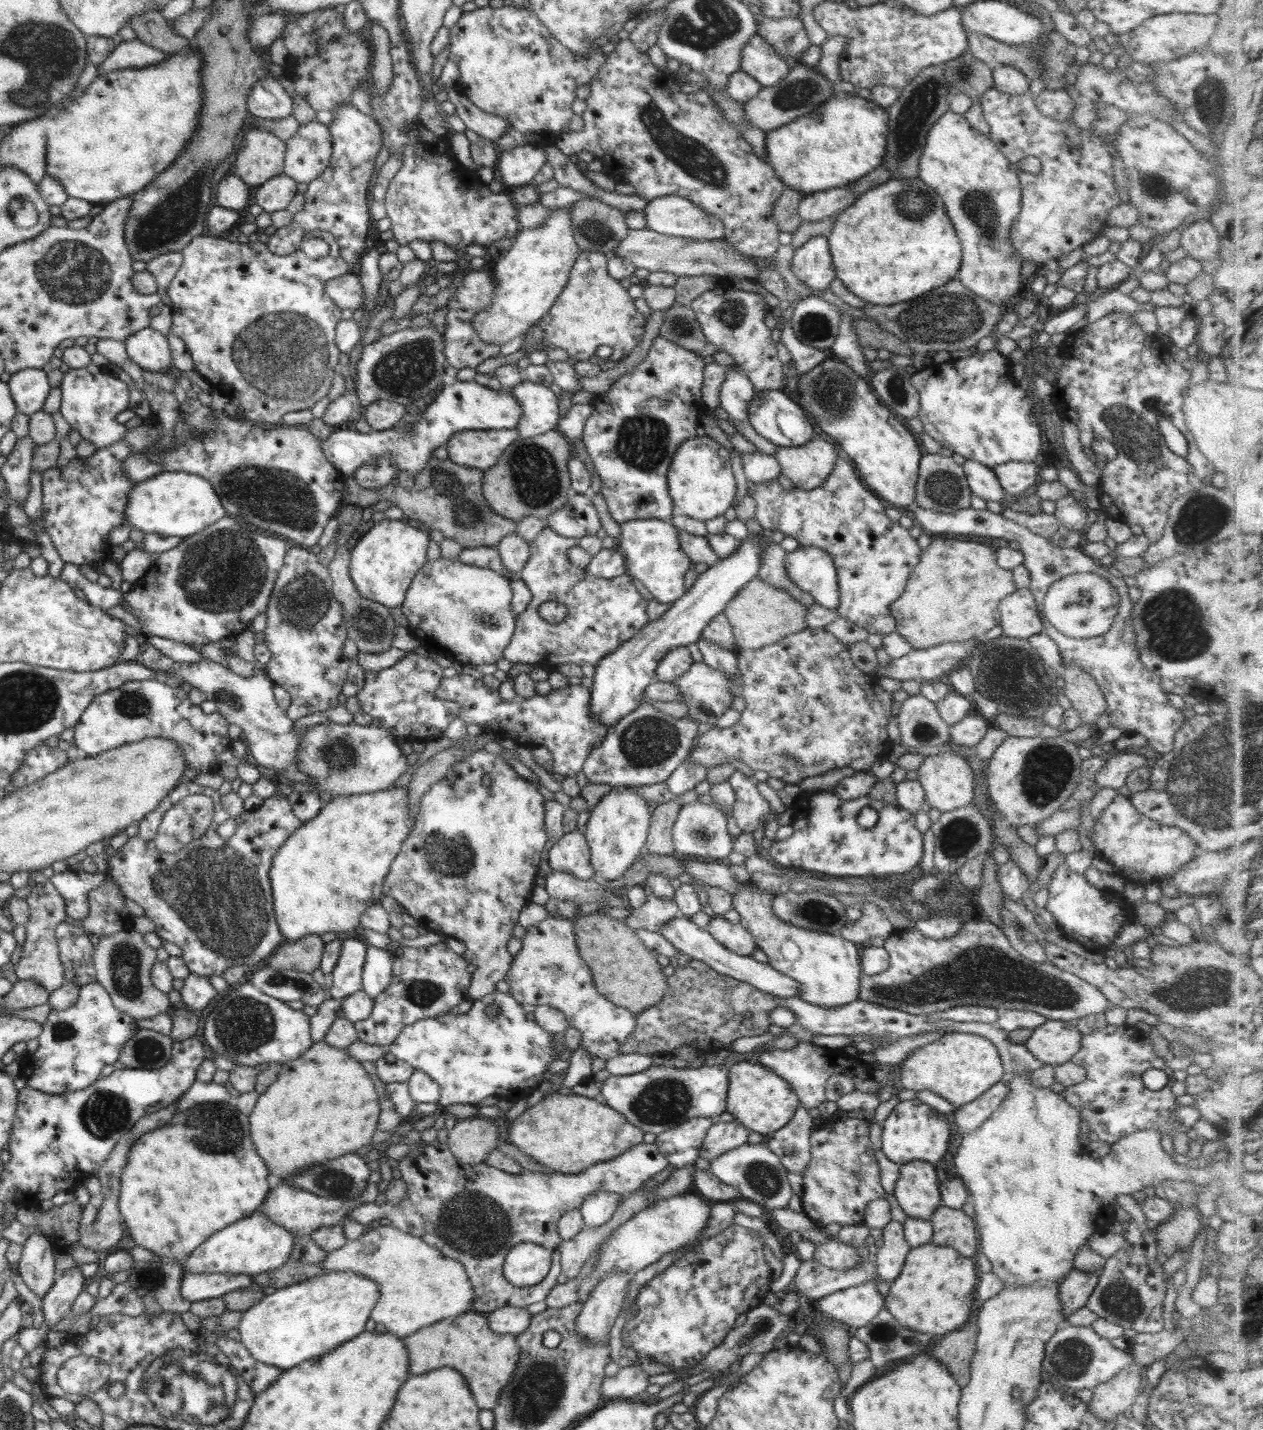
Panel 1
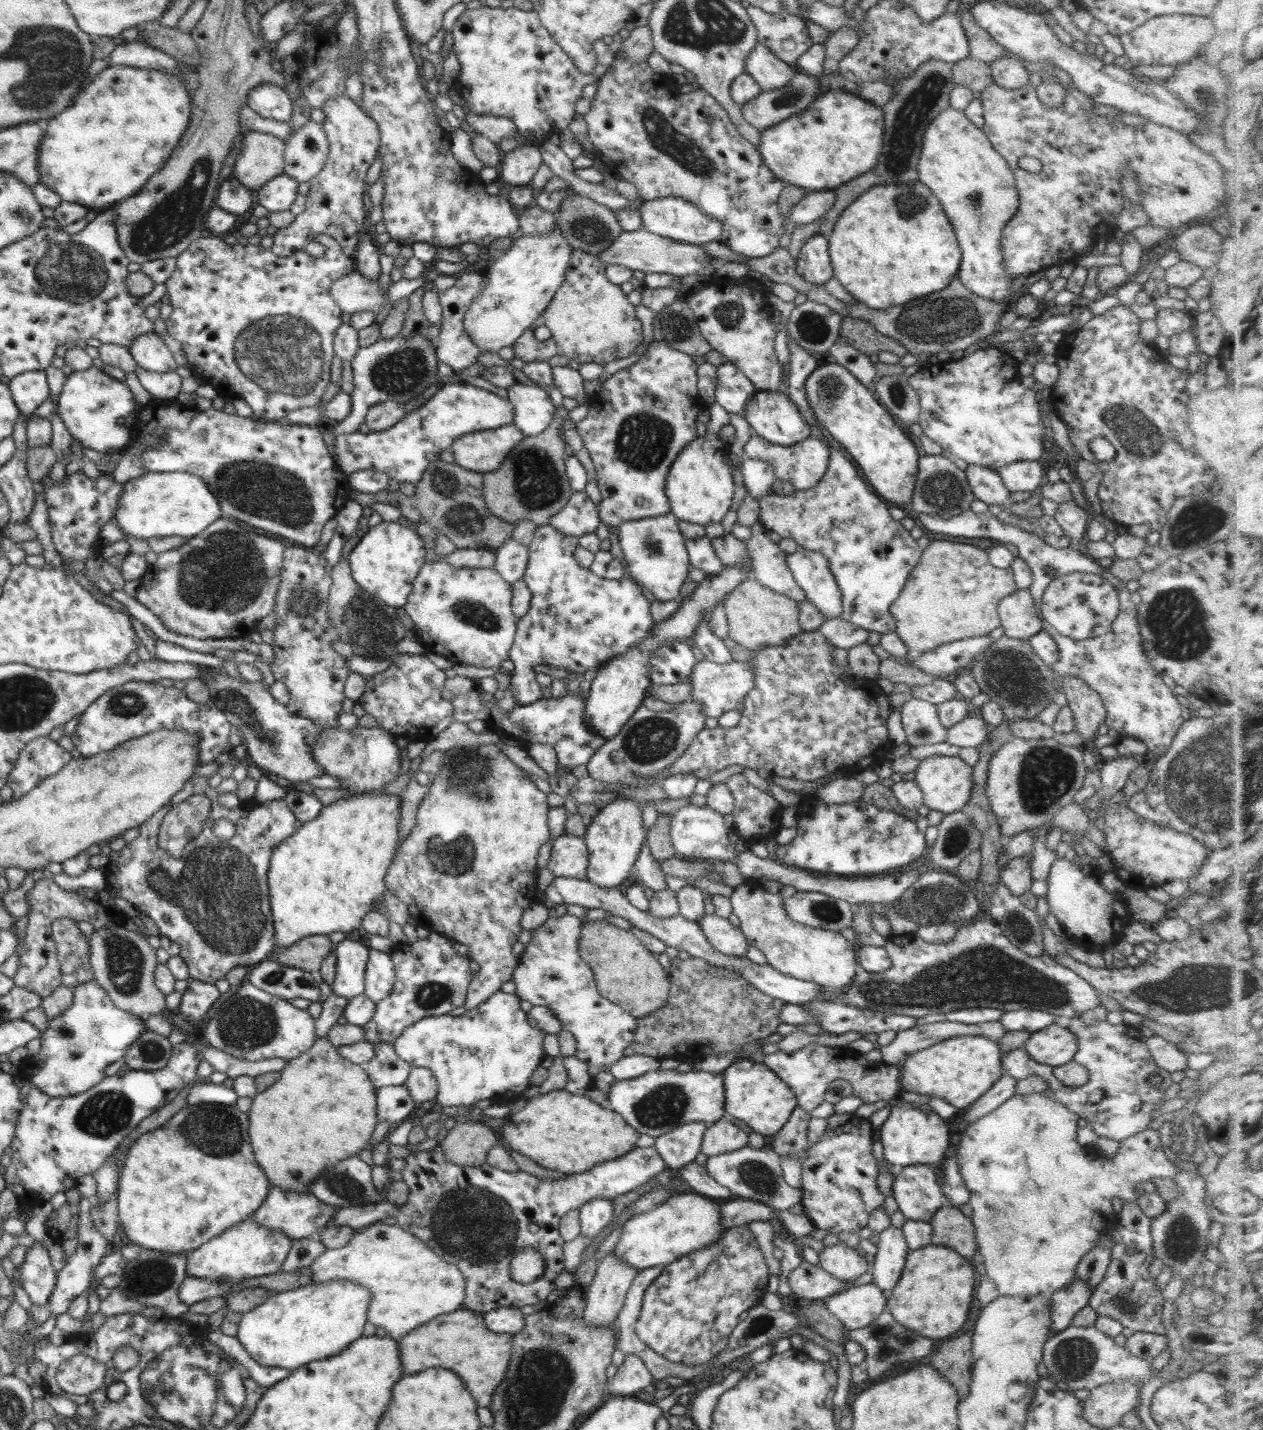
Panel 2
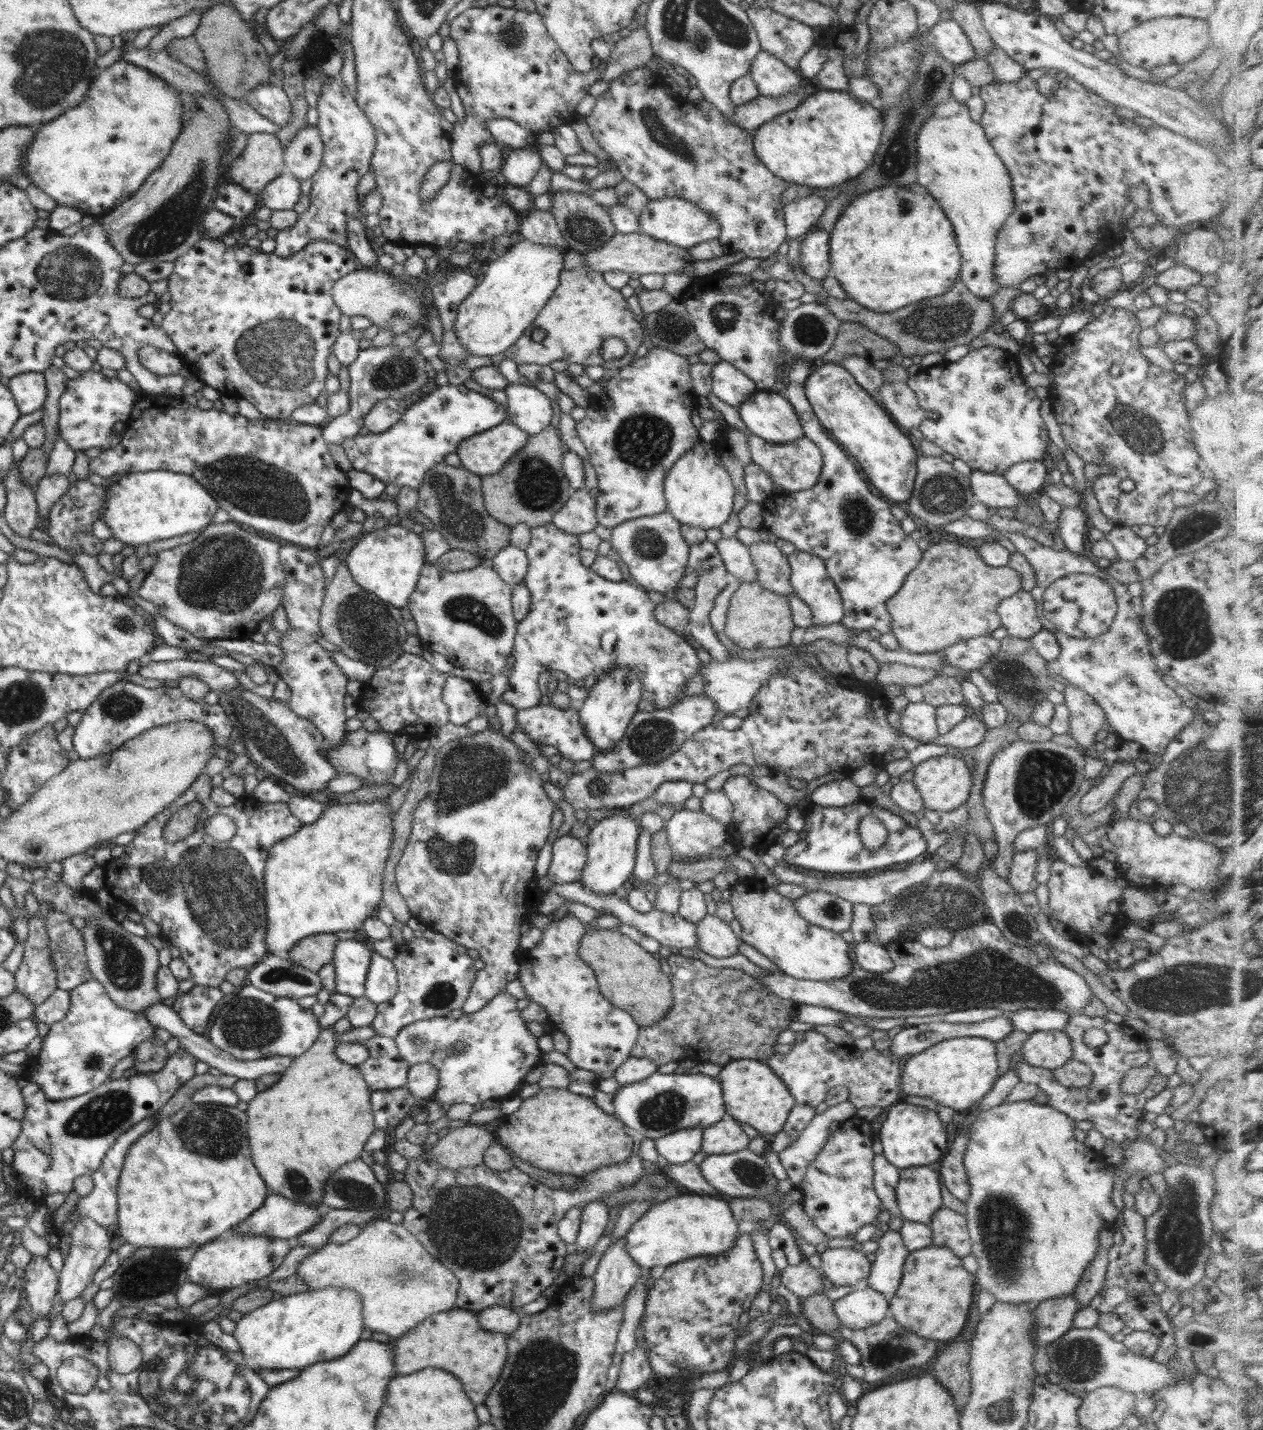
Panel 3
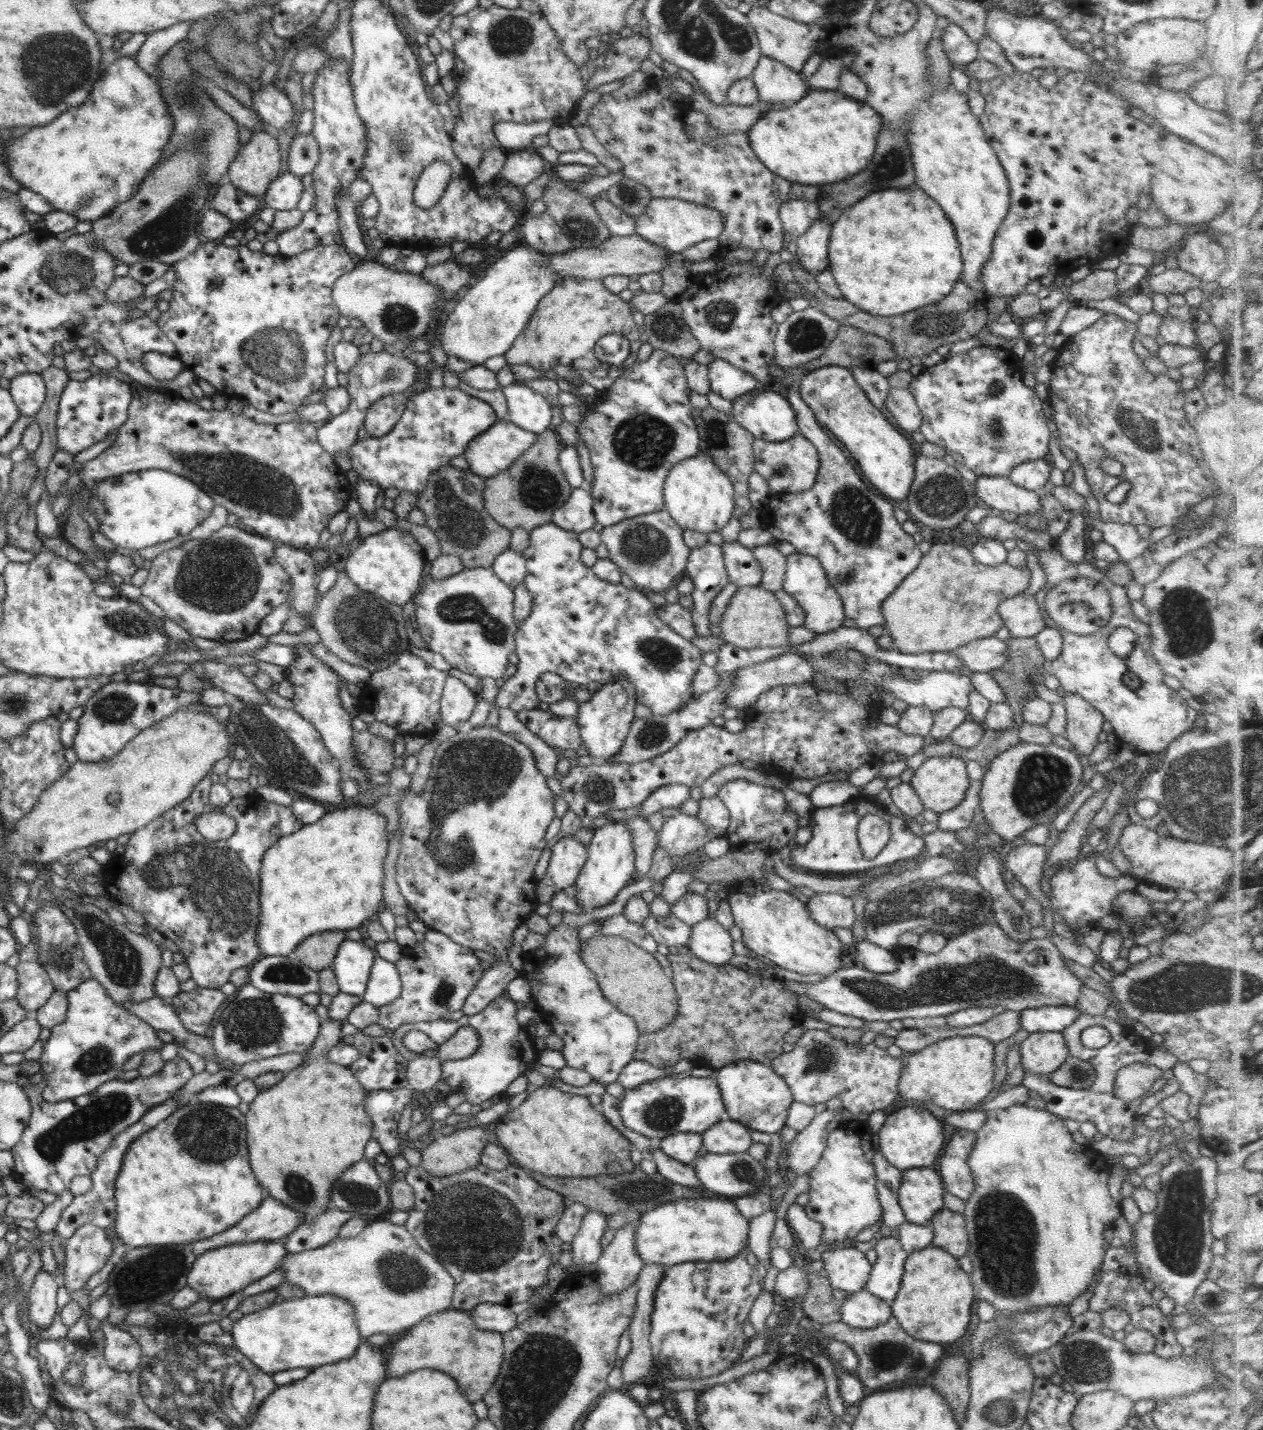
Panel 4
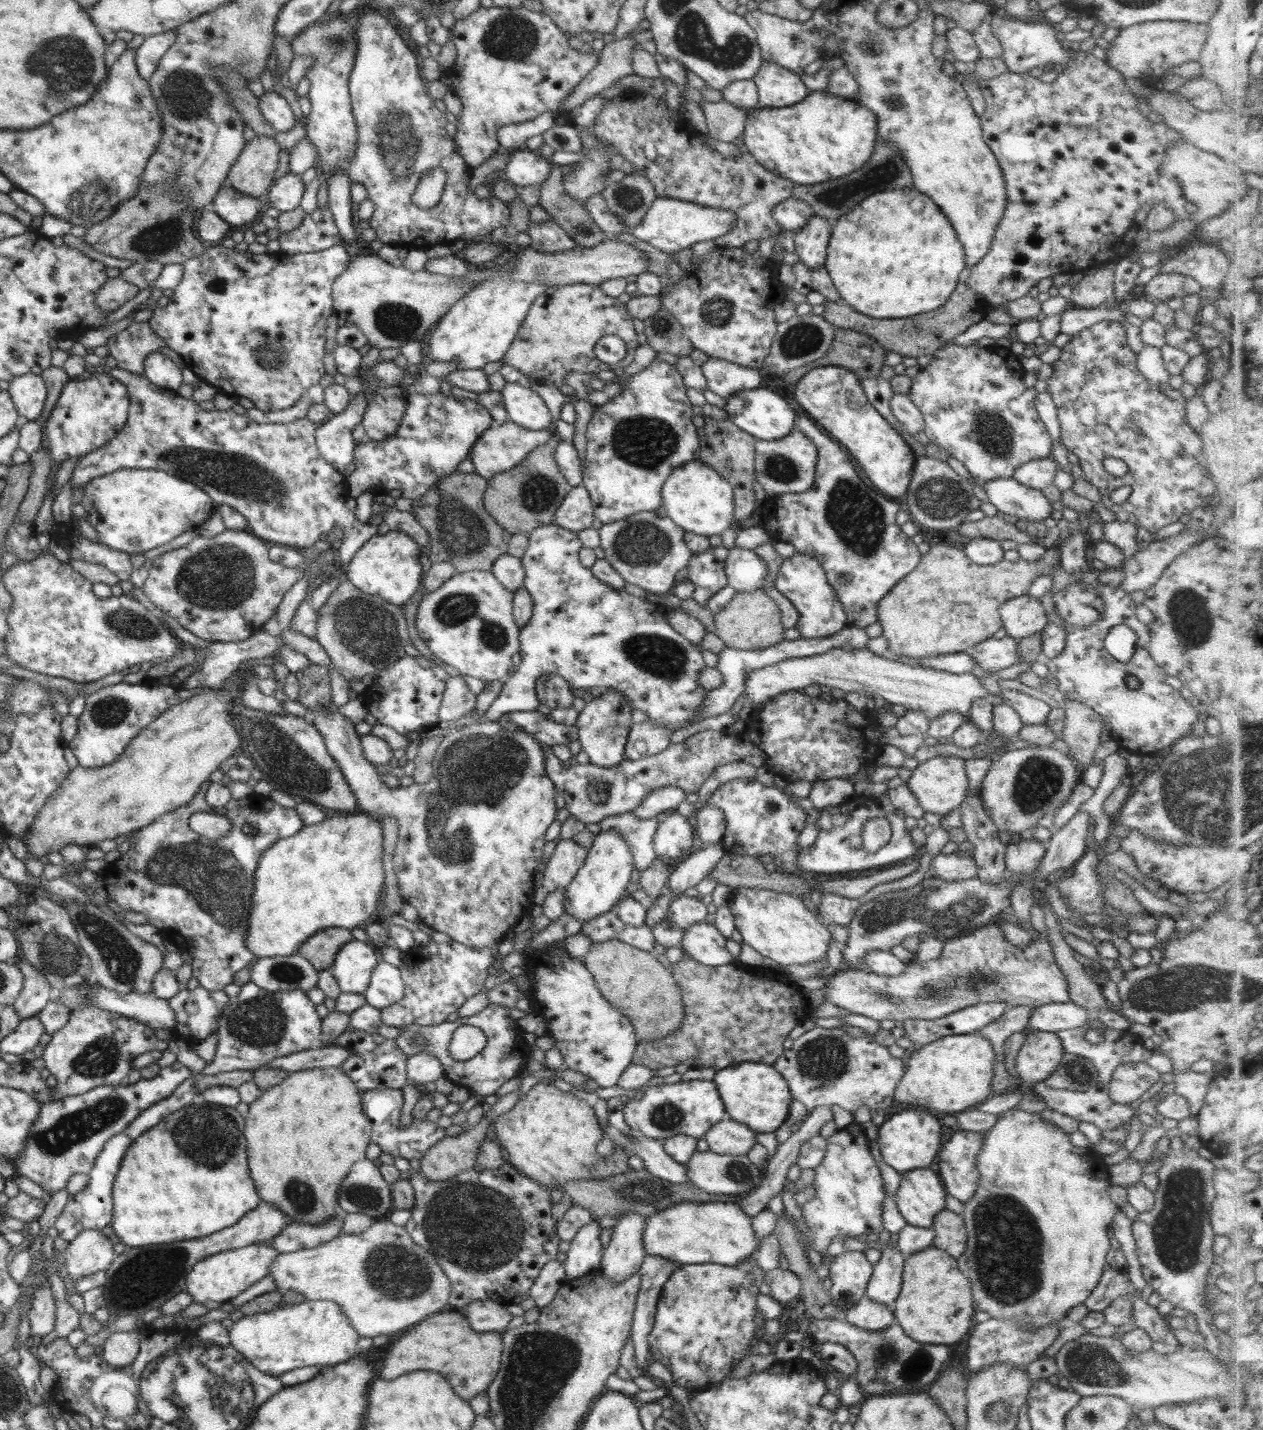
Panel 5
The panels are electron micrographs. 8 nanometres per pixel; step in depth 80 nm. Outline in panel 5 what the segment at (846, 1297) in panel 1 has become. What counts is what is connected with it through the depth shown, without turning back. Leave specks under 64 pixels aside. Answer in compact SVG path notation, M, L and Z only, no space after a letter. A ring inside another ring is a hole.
M866 1295L862 1300L854 1303L843 1317L850 1324L869 1331L884 1330L897 1322L891 1308L870 1300Z

